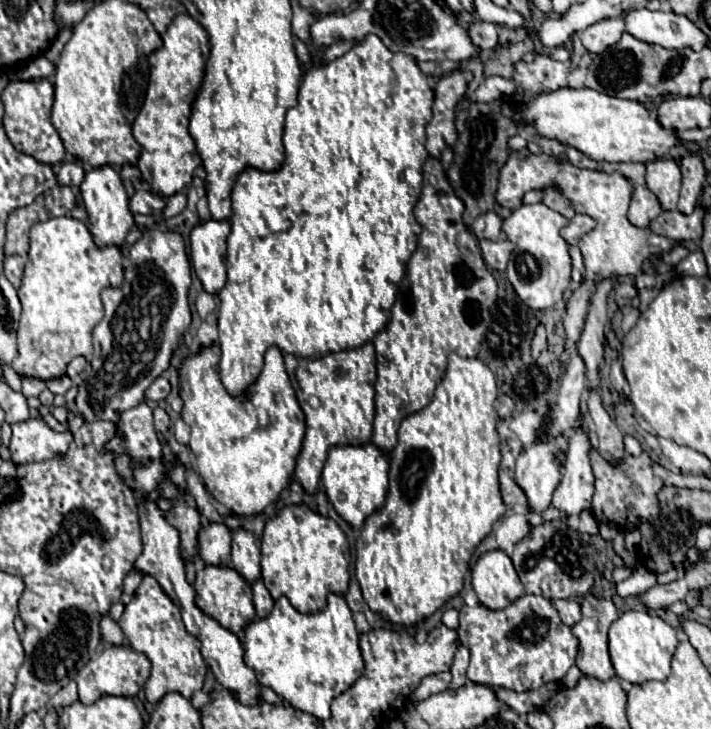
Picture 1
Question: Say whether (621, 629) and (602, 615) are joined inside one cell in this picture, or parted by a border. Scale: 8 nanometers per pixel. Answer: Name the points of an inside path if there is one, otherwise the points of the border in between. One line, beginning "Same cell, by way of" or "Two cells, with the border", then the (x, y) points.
Two cells, with the border (616, 676), (616, 671), (613, 667), (613, 663), (611, 663), (611, 656), (609, 655), (608, 632), (610, 626), (618, 619), (620, 613)

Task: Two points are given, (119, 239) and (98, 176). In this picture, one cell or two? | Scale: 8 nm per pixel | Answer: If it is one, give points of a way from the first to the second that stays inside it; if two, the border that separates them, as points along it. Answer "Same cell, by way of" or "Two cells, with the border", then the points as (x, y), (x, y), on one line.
Same cell, by way of (120, 227), (105, 195)

